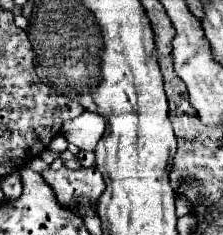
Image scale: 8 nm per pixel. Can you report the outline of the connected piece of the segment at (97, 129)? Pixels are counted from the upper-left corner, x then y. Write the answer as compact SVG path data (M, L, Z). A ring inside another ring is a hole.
M81 113L75 119L69 119L61 125L61 135L83 151L93 151L105 131L105 119L93 113Z

